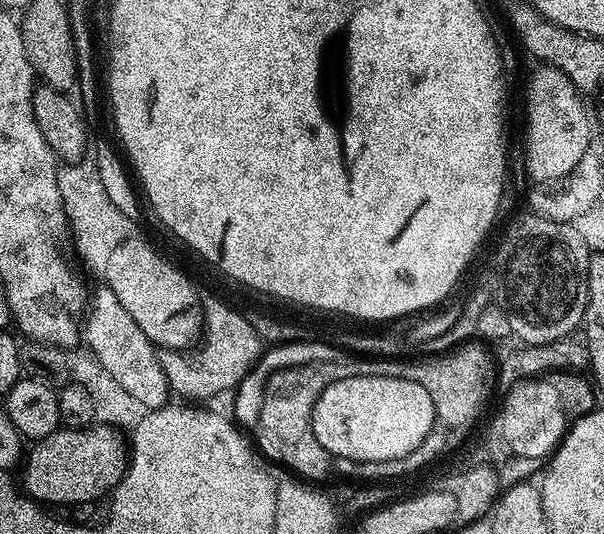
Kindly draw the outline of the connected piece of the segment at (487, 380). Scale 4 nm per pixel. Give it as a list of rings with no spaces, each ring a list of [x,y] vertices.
[[[478,344],[451,347],[449,351],[454,360],[442,357],[442,364],[430,364],[425,358],[414,361],[394,358],[390,364],[358,364],[362,356],[350,354],[350,364],[345,364],[341,358],[310,360],[274,372],[266,380],[264,406],[260,406],[260,418],[256,425],[256,431],[262,435],[262,448],[272,459],[287,464],[294,471],[291,473],[310,482],[324,479],[330,472],[332,457],[324,446],[320,446],[320,442],[310,440],[312,432],[302,432],[302,416],[306,416],[306,408],[314,409],[320,394],[332,382],[352,378],[350,372],[402,372],[404,379],[414,376],[412,382],[424,386],[424,390],[428,390],[428,398],[432,398],[434,403],[434,425],[428,438],[424,438],[424,442],[420,442],[420,446],[406,456],[406,469],[411,474],[417,474],[425,464],[432,463],[437,456],[465,442],[478,415],[486,408],[486,396],[492,395],[496,389],[496,360],[490,357],[488,349],[481,348],[486,346]]]

